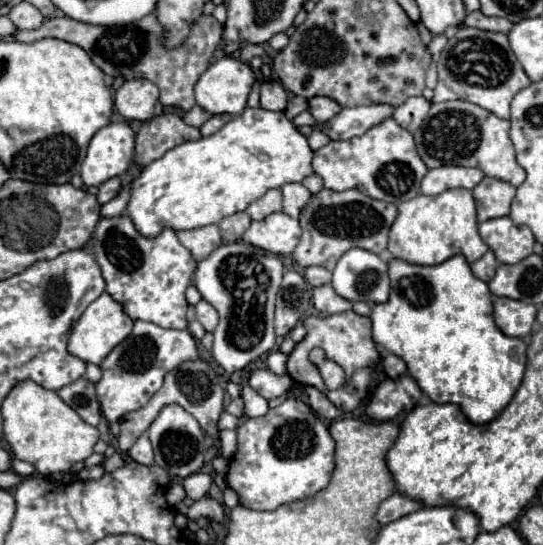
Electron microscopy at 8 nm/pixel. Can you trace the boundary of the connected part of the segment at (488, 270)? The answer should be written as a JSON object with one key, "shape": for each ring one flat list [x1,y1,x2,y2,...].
{"shape":[[487,251,481,259,477,259,475,263,471,263,471,271,481,279,481,281,491,281,493,273,497,271,497,259,495,259,495,253,493,251]]}

